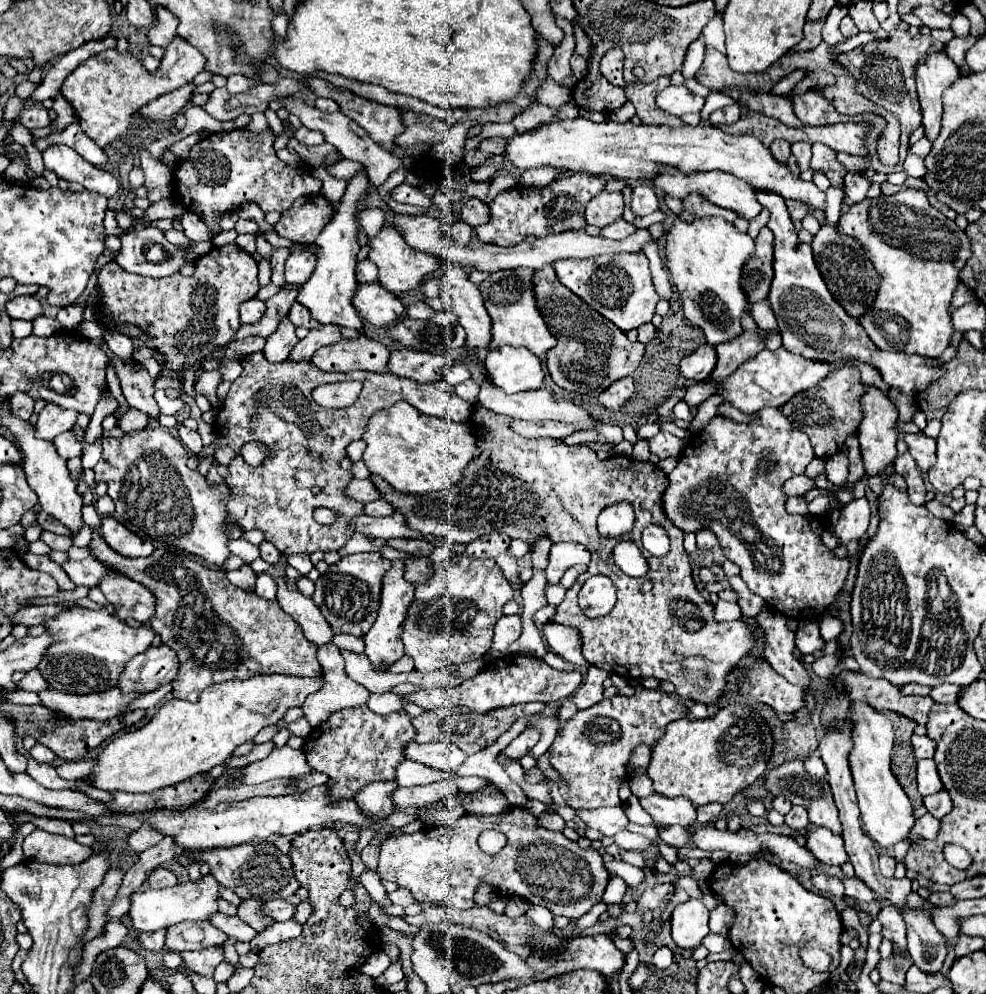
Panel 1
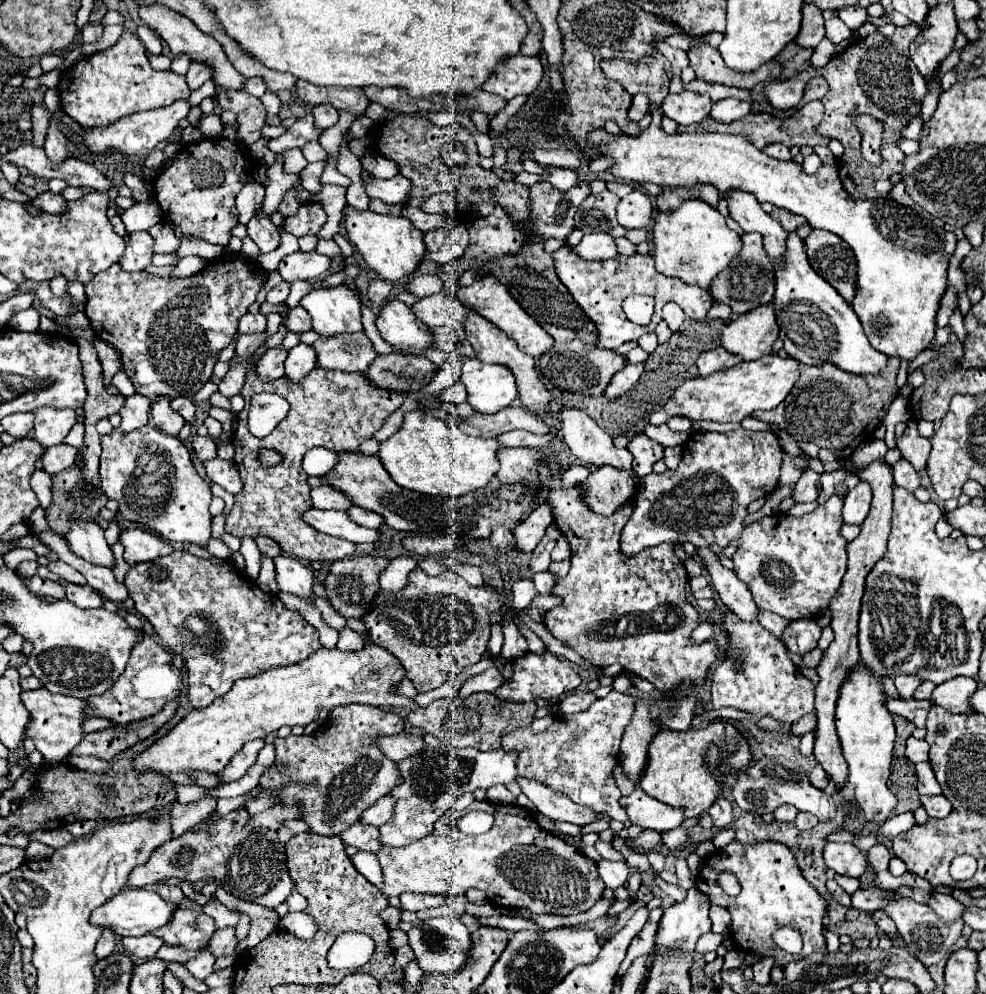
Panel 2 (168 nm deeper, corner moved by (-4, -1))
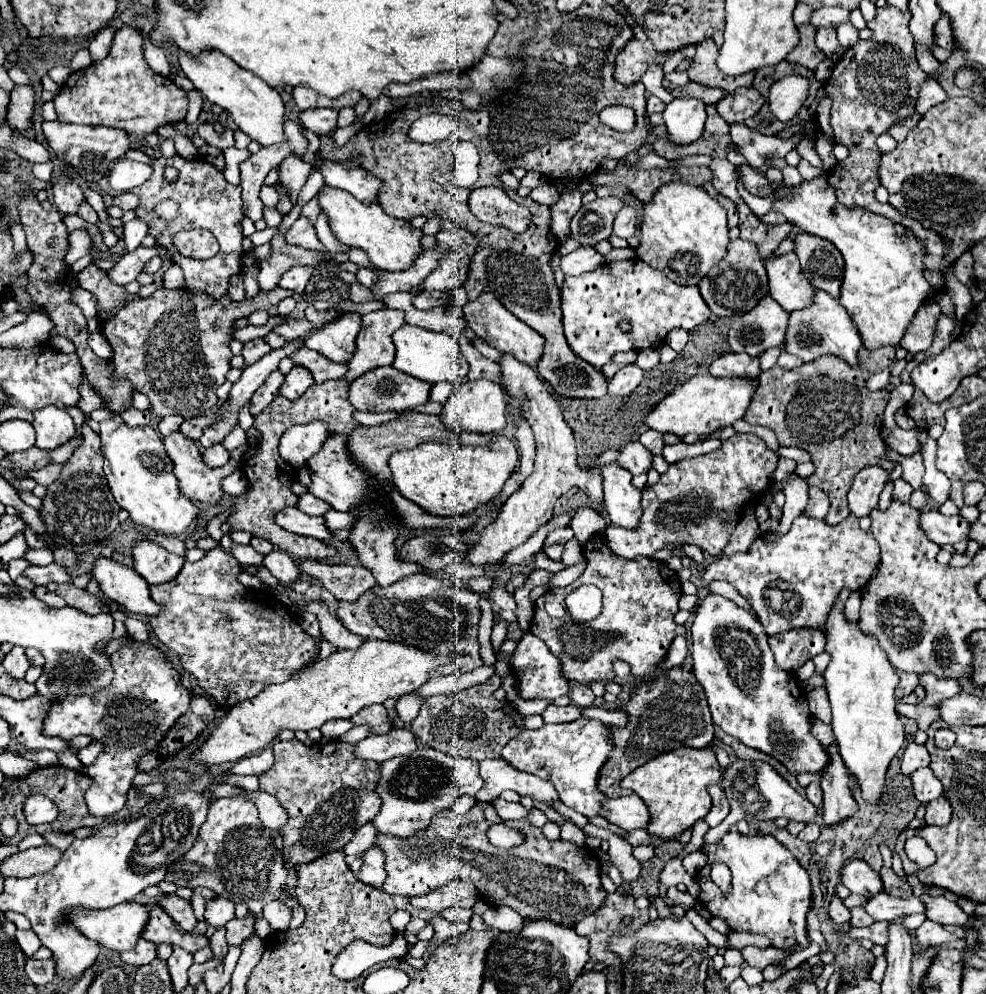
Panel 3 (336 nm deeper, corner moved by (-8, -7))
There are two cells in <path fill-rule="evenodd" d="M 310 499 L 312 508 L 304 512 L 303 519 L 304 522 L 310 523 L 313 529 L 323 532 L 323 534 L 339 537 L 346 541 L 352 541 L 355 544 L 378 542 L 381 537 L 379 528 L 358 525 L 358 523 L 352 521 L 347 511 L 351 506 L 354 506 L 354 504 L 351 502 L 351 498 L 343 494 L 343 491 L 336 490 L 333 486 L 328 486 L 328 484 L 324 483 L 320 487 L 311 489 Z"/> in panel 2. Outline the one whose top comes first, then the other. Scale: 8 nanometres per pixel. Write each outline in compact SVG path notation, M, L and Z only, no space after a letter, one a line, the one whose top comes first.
M324 483L320 487L312 488L310 491L312 508L321 510L348 511L354 504L343 491L336 490L333 486Z
M311 508L309 511L304 512L303 519L304 522L310 523L313 529L323 532L323 534L339 537L345 539L346 541L352 541L355 544L374 543L375 541L378 542L381 537L379 528L370 528L364 525L358 525L358 523L352 521L346 511Z

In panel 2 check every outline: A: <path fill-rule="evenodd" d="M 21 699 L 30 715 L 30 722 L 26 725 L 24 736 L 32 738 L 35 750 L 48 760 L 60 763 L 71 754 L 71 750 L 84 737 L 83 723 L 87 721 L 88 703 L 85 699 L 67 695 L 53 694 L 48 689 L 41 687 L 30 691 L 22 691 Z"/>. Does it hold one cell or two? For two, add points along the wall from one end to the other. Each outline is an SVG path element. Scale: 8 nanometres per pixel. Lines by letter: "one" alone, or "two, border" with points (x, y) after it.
A: one

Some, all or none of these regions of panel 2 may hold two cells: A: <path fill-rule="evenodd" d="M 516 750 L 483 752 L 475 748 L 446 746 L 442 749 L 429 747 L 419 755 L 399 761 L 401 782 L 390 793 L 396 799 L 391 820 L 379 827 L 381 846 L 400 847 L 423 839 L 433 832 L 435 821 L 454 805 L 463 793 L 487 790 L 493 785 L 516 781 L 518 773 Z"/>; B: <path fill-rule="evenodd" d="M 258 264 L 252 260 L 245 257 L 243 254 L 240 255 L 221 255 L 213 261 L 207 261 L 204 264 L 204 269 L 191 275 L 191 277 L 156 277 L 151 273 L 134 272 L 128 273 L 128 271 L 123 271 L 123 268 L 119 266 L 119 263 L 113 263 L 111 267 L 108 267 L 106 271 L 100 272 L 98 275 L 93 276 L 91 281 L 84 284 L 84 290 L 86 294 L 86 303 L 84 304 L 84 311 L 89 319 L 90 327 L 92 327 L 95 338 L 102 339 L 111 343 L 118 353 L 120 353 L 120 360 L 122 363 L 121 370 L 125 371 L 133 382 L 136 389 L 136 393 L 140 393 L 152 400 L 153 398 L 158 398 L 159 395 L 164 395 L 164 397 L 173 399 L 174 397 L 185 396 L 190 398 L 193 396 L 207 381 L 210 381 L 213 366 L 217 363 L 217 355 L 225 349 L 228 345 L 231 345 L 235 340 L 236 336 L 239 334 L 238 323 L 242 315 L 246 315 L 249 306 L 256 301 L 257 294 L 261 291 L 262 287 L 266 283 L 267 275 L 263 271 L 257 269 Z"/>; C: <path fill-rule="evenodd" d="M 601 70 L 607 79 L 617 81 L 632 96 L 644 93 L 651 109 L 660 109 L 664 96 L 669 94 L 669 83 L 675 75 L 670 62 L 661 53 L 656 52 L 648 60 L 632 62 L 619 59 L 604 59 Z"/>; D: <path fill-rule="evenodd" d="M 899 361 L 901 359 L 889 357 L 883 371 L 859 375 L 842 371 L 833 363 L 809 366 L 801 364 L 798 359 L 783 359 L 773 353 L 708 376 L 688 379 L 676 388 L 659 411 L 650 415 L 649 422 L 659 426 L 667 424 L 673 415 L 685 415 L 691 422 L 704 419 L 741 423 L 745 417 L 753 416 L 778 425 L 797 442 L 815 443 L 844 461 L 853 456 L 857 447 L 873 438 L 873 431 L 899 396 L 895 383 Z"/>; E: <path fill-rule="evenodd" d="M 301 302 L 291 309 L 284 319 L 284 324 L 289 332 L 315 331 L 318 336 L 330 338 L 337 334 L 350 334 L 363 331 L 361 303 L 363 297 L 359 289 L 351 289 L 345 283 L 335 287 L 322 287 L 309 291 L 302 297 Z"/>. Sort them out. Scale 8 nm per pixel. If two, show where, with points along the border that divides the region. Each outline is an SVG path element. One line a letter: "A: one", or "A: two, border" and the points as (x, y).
A: one
B: one
C: one
D: two, border (802, 364), (799, 367), (798, 380), (776, 407), (756, 410), (751, 415)
E: two, border (299, 305), (308, 313), (312, 329)

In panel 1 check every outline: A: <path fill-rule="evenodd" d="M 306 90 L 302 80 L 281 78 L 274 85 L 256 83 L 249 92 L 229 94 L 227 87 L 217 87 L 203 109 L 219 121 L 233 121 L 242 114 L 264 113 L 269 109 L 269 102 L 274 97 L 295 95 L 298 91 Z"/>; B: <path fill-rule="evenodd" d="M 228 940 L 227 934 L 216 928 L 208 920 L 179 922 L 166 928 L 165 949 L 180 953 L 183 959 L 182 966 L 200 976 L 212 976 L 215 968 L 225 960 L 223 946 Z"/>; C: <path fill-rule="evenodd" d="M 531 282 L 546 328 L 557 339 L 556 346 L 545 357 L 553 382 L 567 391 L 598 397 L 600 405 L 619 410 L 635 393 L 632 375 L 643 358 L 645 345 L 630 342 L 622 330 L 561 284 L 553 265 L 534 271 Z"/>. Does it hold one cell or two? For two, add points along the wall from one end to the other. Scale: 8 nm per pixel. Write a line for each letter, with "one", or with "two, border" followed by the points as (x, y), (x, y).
A: one
B: two, border (222, 947), (220, 945), (211, 945), (198, 950), (182, 950), (179, 952)
C: two, border (631, 375), (625, 375), (613, 381), (598, 397)

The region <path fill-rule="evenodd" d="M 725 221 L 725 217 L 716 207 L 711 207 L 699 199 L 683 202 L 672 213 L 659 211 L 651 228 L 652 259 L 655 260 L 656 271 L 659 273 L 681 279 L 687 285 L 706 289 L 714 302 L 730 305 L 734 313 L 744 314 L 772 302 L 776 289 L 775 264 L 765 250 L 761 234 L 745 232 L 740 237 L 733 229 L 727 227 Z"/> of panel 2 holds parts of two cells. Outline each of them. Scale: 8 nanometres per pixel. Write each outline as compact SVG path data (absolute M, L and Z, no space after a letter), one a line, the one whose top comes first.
M699 199L683 202L672 213L659 211L651 228L652 259L655 260L656 271L708 290L716 275L728 267L743 249L740 235L727 227L725 221L716 207Z
M745 232L741 236L743 249L723 268L715 280L711 282L708 292L714 302L724 303L732 307L732 311L738 314L748 313L761 305L772 302L776 289L776 278L774 273L775 264L769 258L763 244L763 237L758 232Z

